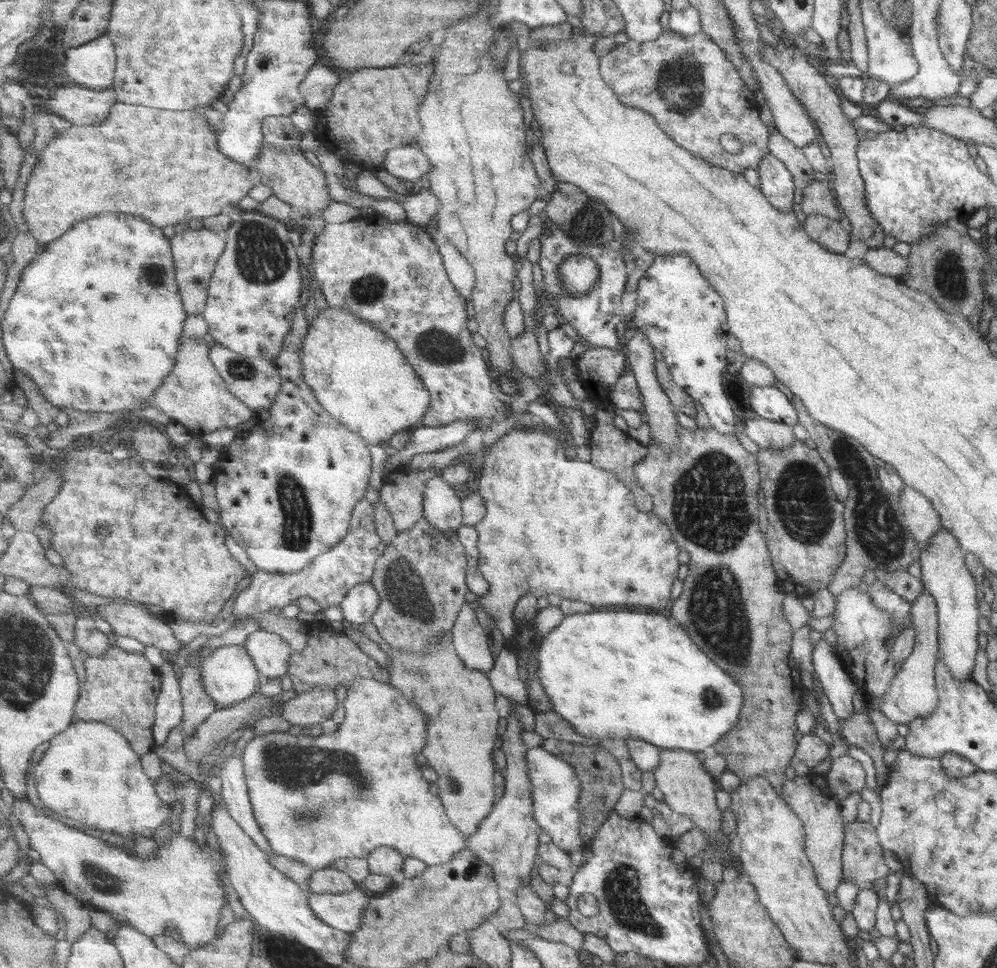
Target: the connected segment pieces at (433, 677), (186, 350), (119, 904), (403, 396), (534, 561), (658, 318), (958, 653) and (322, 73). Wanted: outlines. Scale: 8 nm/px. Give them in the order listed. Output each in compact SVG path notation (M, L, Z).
M453 631L446 633L446 635L444 635L444 639L441 640L439 644L435 644L435 648L432 648L431 652L410 652L408 654L394 653L391 657L389 656L389 658L392 660L392 662L389 663L390 674L392 677L392 682L390 684L392 684L398 692L402 692L402 696L406 696L406 700L410 700L414 706L421 708L426 712L426 714L428 714L428 716L430 716L430 742L428 748L424 750L424 754L428 756L428 760L430 760L432 768L436 768L436 770L438 770L438 774L442 776L442 778L440 778L439 796L443 800L450 818L454 821L454 824L461 829L461 832L470 838L480 831L483 821L492 814L492 810L497 806L496 798L500 798L499 792L496 792L497 761L495 760L496 748L499 748L498 738L500 738L500 712L498 712L498 706L496 706L497 690L494 689L493 680L489 677L488 673L476 668L470 668L465 663L465 660L462 660L462 657L458 654L457 645L454 642Z
M183 335L181 352L173 374L165 379L156 396L147 406L158 407L172 420L184 423L197 438L204 438L222 429L241 429L245 422L256 422L257 413L244 400L240 400L230 389L225 377L216 368L211 357L213 342L209 337L192 339Z
M17 800L12 806L15 814L24 825L24 828L32 840L32 848L38 851L42 860L56 873L59 883L70 894L79 898L93 910L112 912L126 916L131 924L144 931L148 935L160 936L172 930L177 930L182 934L184 942L190 949L196 950L204 948L208 943L220 939L220 922L222 922L222 910L229 902L224 888L222 888L222 874L224 880L230 884L227 876L227 856L223 848L214 849L207 845L202 836L194 838L186 837L182 832L172 834L170 844L162 844L167 847L161 849L161 856L158 859L142 860L135 855L130 855L120 841L115 838L96 838L81 832L78 828L68 826L61 817L46 817L46 813L28 801Z
M329 306L314 321L304 341L302 351L306 382L317 393L326 410L342 421L350 430L361 434L370 445L392 440L402 430L413 431L423 426L425 416L432 409L433 395L410 360L406 360L400 346L382 332L376 324L356 316L348 308Z
M530 428L515 429L503 437L499 438L484 453L485 463L483 464L482 478L479 481L479 490L486 499L489 511L485 519L475 526L481 533L481 572L486 579L490 580L492 590L481 598L480 606L490 614L498 623L503 632L506 645L510 646L518 637L518 626L515 616L517 615L517 604L521 603L526 594L536 595L538 599L548 597L550 594L559 595L562 600L576 600L581 602L590 602L598 608L606 606L649 606L662 610L669 608L672 602L672 590L674 582L678 580L680 574L680 552L681 545L674 538L673 529L670 530L669 524L661 519L661 516L638 516L638 507L636 506L635 492L631 488L620 486L620 478L616 473L607 471L595 465L592 461L586 462L578 458L570 460L566 456L566 443L563 438L554 438L546 432L535 432Z
M658 255L652 268L640 279L638 288L637 315L630 326L640 327L649 336L656 350L662 353L670 365L674 380L682 385L703 406L711 427L722 434L735 434L734 412L722 390L722 372L726 368L725 303L714 287L702 276L700 265L688 255Z
M942 528L929 538L919 558L924 589L934 597L937 606L939 654L955 679L970 679L978 652L979 628L977 626L981 603L977 598L976 583L964 563L964 551L955 536Z
M318 63L314 66L301 87L308 108L316 113L326 110L340 82L340 76L326 64Z

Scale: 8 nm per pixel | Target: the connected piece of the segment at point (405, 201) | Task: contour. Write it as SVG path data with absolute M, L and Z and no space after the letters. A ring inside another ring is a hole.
M422 187L421 191L410 195L397 193L392 198L406 208L410 223L423 227L428 227L432 220L438 219L438 213L440 213L440 207L442 207L442 201L430 188Z

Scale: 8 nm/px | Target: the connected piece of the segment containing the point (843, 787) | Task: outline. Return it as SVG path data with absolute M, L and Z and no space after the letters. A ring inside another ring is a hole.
M844 751L831 760L831 767L826 775L827 784L839 801L848 801L852 793L866 787L865 772L859 761Z

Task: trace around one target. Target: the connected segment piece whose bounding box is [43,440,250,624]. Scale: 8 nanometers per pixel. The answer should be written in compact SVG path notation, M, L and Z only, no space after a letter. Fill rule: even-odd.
M86 440L78 442L78 446L68 456L61 459L60 463L62 461L65 461L63 466L63 478L65 478L65 481L60 494L46 507L43 522L55 532L52 547L63 557L66 568L72 573L72 586L104 597L125 598L145 605L155 604L156 606L161 606L166 610L169 620L183 619L188 620L188 622L214 624L214 621L216 622L220 614L224 612L226 604L240 594L250 578L246 566L242 565L242 562L233 556L233 552L229 548L228 538L230 534L226 527L220 521L217 523L209 522L204 516L202 506L200 504L194 505L189 500L185 486L181 486L169 478L154 478L152 474L148 474L146 470L143 470L140 458L117 460L112 456L112 453L104 451L102 447L91 446ZM108 524L112 529L111 536L101 536L99 530Z

